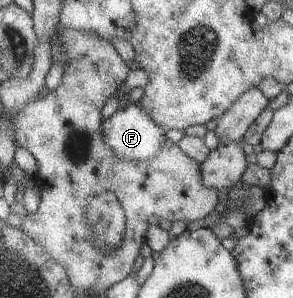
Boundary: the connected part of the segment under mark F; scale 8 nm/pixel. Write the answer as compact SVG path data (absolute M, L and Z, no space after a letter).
M140 105L123 106L103 123L104 143L120 159L142 161L156 155L164 141L166 131L157 125Z

